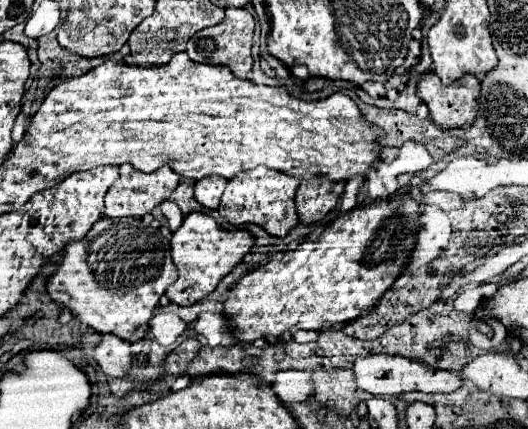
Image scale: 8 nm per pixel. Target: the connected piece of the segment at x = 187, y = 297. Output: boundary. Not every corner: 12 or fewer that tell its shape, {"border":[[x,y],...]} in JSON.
{"border":[[190,213],[172,235],[178,281],[166,297],[194,305],[250,253],[248,231]]}

